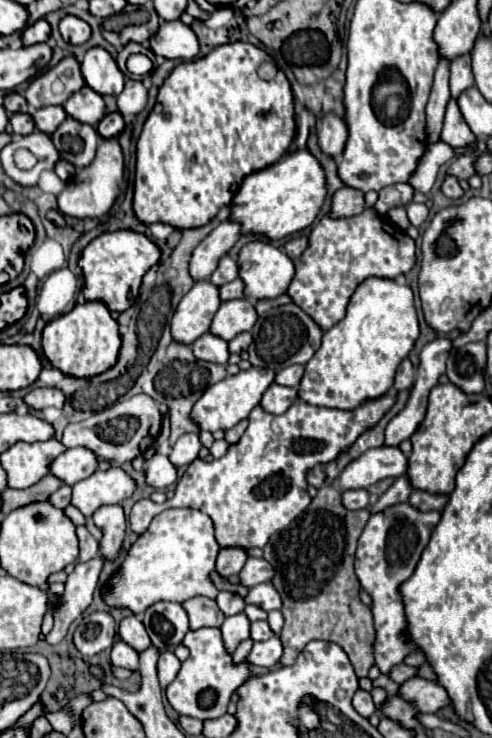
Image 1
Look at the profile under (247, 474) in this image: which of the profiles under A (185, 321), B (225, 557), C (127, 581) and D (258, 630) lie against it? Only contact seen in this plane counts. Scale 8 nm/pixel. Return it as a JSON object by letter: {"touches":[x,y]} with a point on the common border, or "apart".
{"A":"apart","B":{"touches":[234,546]},"C":{"touches":[187,508]},"D":"apart"}

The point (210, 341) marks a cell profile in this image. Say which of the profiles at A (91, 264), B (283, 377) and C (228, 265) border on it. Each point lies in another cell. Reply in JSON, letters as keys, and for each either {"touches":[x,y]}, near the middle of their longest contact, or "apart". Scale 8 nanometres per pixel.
{"A":"apart","B":"apart","C":"apart"}

